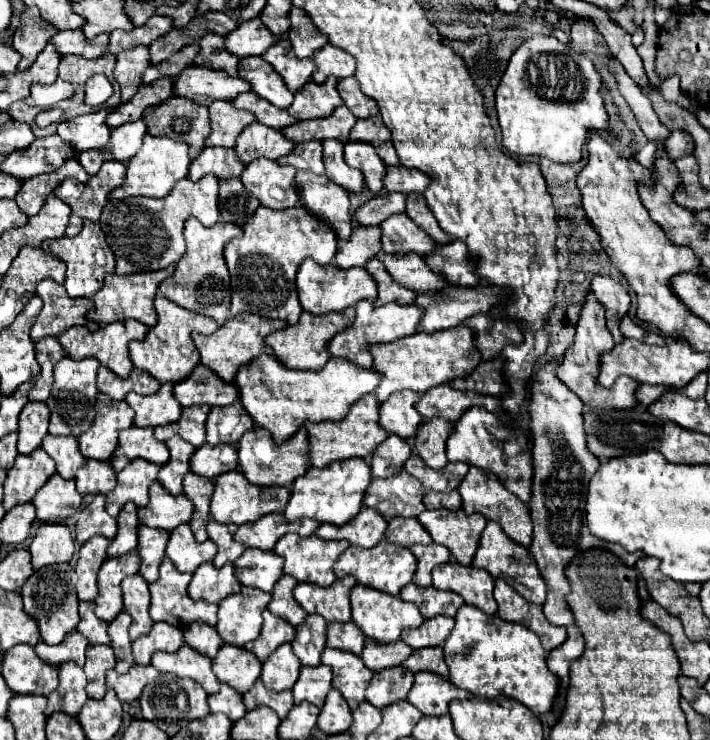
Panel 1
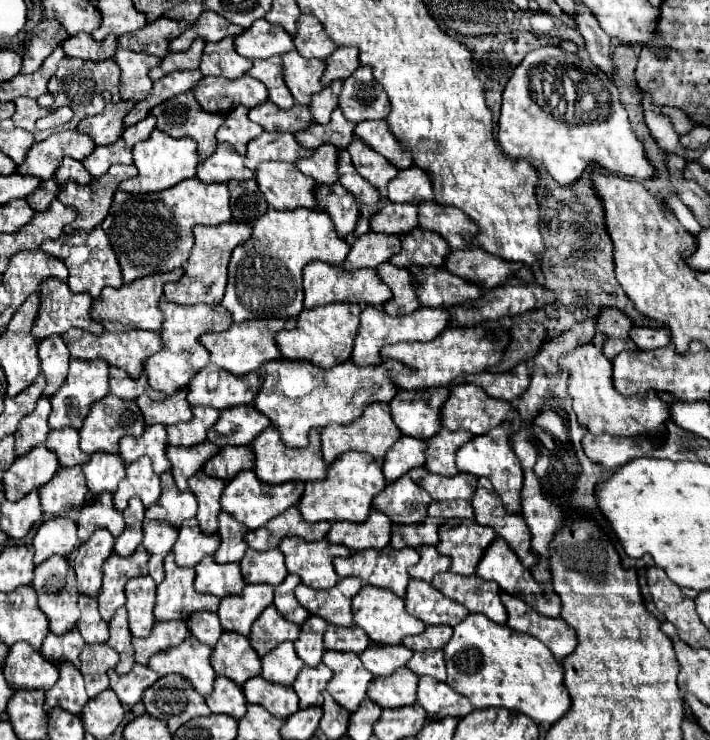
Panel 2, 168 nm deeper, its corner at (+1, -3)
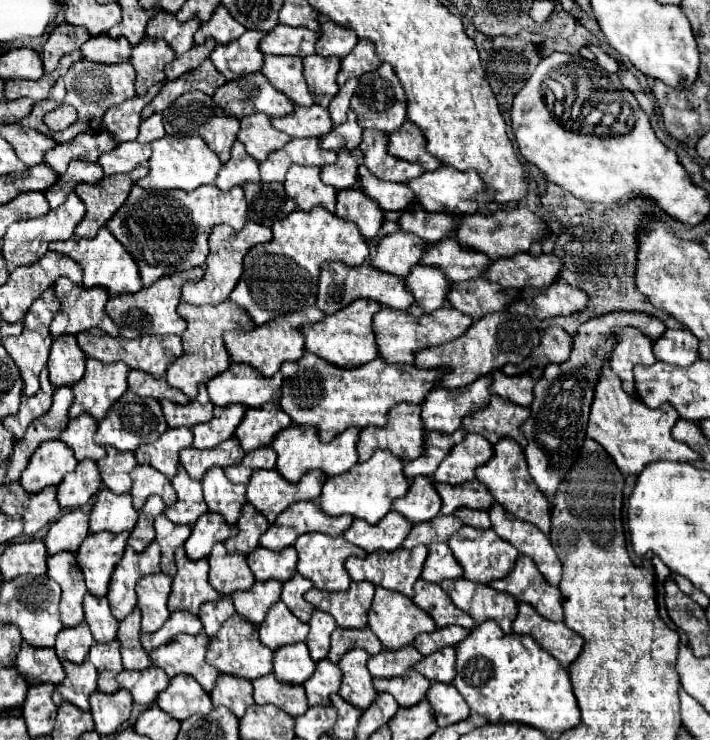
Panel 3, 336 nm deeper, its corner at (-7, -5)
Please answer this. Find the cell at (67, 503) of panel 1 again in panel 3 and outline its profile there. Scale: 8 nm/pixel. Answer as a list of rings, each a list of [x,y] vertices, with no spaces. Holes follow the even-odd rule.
[[[91,459],[79,461],[73,473],[67,473],[59,485],[57,501],[65,509],[83,507],[101,487],[101,475],[97,463]]]

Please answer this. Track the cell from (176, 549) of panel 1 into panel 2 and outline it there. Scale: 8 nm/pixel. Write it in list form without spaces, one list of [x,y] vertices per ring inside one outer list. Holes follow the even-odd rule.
[[[189,519],[185,521],[185,525],[181,525],[179,537],[173,545],[175,563],[179,567],[195,567],[203,557],[215,555],[217,547],[219,547],[219,537],[203,535],[199,531],[197,519]]]

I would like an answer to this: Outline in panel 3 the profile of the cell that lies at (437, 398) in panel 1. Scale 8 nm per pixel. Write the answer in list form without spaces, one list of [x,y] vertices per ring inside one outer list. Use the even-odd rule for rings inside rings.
[[[499,395],[491,397],[489,407],[485,407],[485,411],[477,411],[469,417],[463,419],[463,427],[471,433],[479,433],[485,439],[489,439],[489,443],[497,443],[503,437],[515,439],[521,447],[527,445],[527,439],[521,431],[521,425],[525,423],[525,419],[529,417],[529,409],[525,407],[517,407],[505,399],[501,399]]]

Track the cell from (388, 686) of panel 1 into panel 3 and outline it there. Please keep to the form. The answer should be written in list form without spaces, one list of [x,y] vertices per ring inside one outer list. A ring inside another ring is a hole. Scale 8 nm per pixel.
[[[409,671],[399,677],[373,679],[373,685],[377,691],[391,693],[401,707],[413,707],[415,703],[425,699],[425,693],[429,689],[429,679],[417,675],[417,671]]]

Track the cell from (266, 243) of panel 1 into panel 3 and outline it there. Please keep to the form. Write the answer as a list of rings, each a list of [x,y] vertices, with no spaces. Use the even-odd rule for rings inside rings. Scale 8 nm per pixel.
[[[313,207],[311,211],[293,211],[285,219],[273,223],[273,241],[265,245],[255,245],[245,255],[245,271],[237,283],[237,287],[231,293],[231,301],[241,305],[249,311],[253,321],[257,325],[267,323],[269,319],[275,319],[277,315],[287,315],[291,311],[299,311],[303,307],[315,305],[317,301],[317,279],[321,265],[325,261],[341,261],[347,265],[363,265],[369,259],[369,245],[359,233],[355,223],[337,219],[335,213],[325,211],[323,207]]]

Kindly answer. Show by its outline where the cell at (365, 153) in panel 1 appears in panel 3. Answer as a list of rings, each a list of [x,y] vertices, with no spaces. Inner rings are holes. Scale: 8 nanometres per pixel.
[[[363,131],[361,151],[365,153],[365,165],[373,175],[381,177],[383,181],[393,183],[409,183],[411,179],[425,173],[419,163],[405,163],[387,151],[389,137],[383,131]]]

